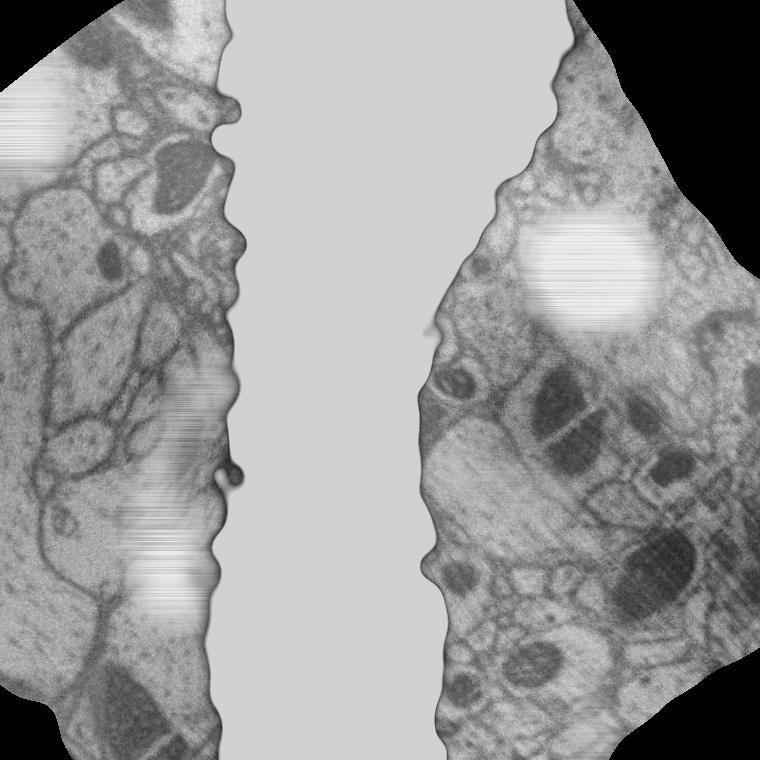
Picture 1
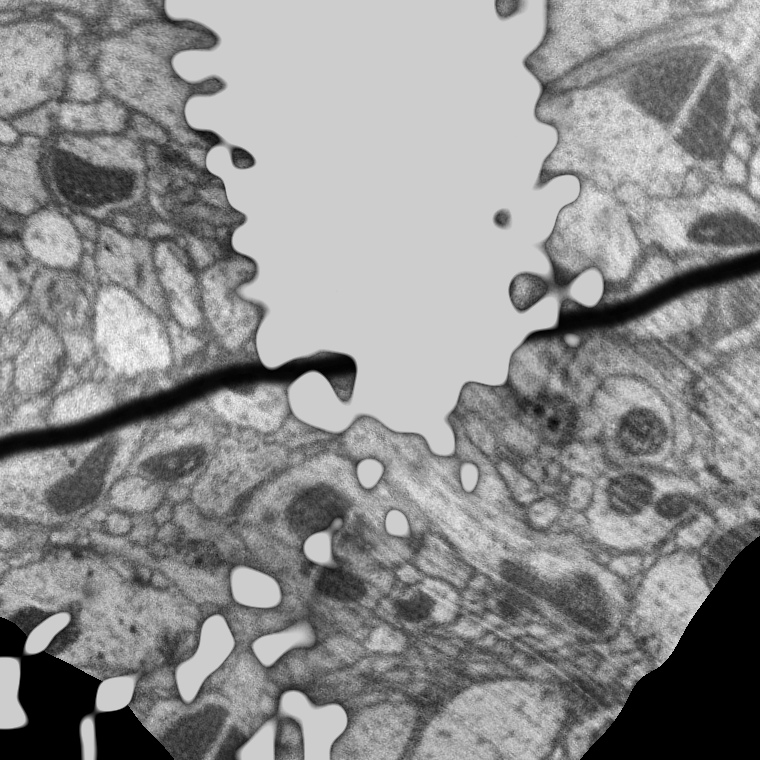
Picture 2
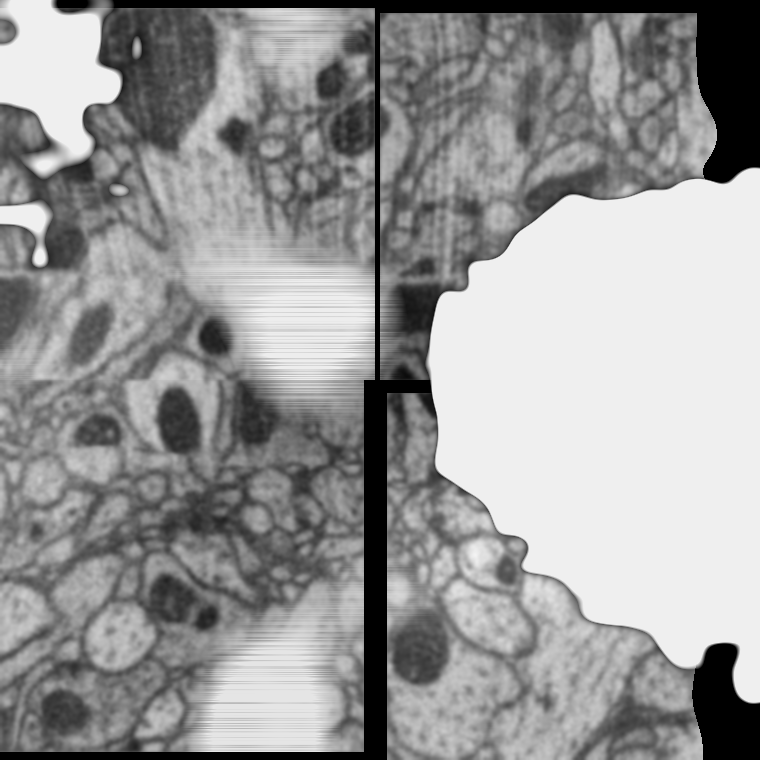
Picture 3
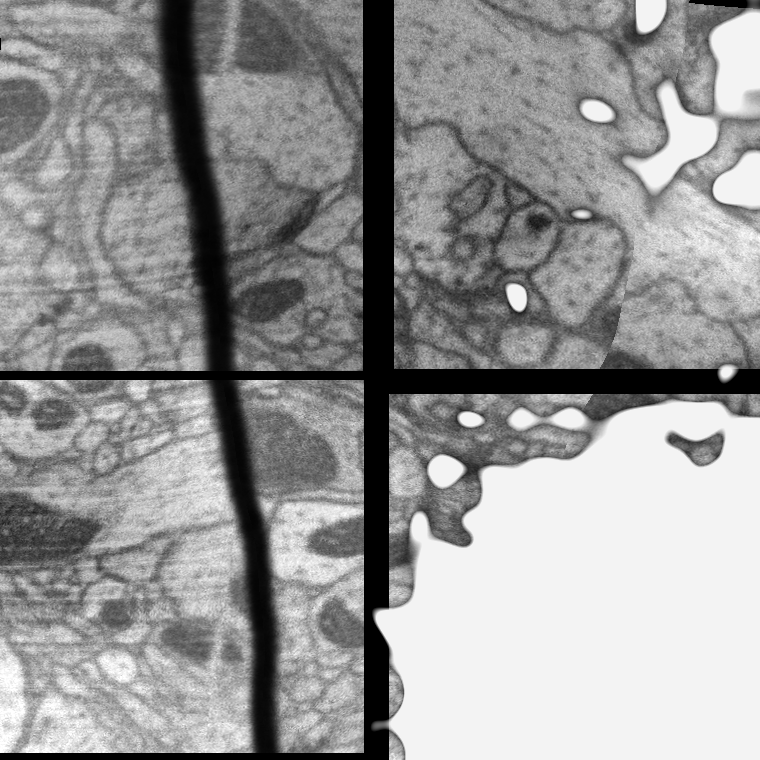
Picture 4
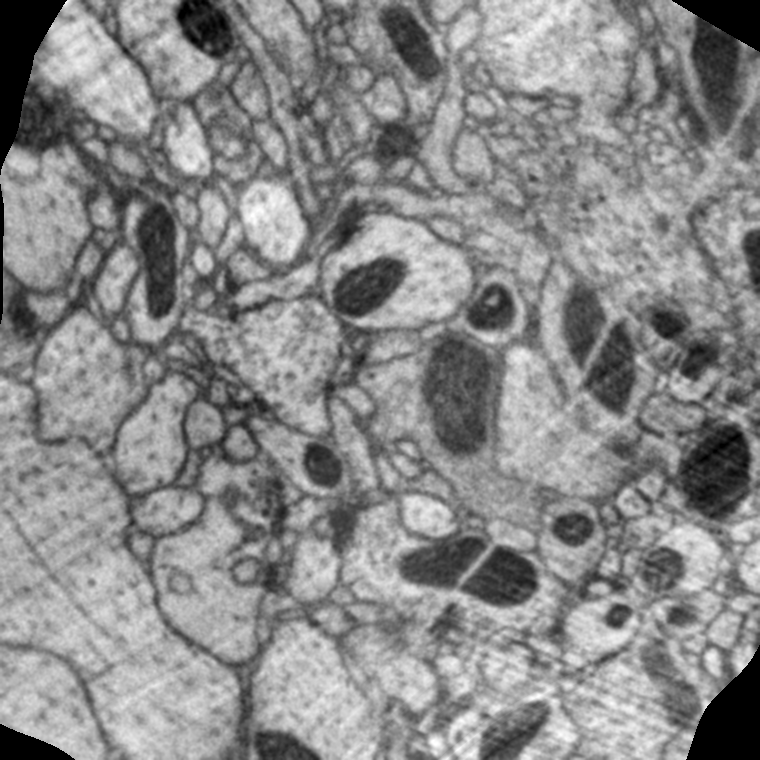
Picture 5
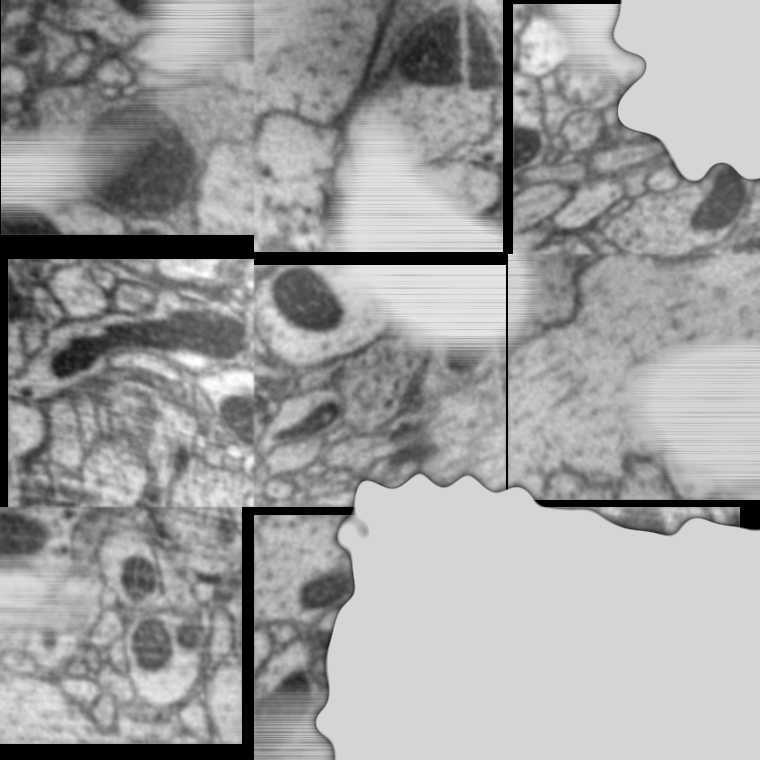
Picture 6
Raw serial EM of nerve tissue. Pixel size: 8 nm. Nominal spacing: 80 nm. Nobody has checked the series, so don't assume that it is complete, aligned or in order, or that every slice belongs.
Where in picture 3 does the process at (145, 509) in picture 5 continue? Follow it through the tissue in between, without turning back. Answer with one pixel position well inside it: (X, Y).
(483, 561)

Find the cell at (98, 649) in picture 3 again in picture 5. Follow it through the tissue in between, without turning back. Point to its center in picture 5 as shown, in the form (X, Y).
(272, 222)

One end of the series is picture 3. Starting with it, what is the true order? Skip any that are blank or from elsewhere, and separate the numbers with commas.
3, 4, 2, 6, 1, 5

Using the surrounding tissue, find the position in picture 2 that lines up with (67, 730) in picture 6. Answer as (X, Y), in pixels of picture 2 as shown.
(482, 511)

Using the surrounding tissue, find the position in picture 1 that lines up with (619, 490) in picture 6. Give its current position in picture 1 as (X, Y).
(54, 353)

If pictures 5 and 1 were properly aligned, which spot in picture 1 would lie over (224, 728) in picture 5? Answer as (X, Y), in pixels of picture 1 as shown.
(68, 643)

